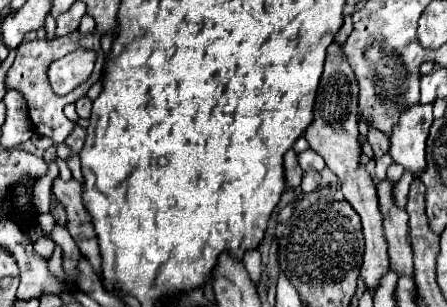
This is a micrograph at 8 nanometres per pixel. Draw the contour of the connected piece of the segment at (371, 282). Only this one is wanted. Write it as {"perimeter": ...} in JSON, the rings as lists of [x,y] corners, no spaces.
{"perimeter":[[[331,43],[327,49],[327,61],[325,61],[325,71],[321,75],[317,99],[315,99],[315,115],[313,123],[305,131],[305,139],[309,141],[309,147],[317,151],[327,167],[339,177],[341,181],[341,191],[345,199],[351,203],[351,207],[357,211],[363,223],[363,235],[365,235],[365,255],[363,255],[363,267],[361,267],[361,277],[365,279],[367,289],[377,287],[381,275],[389,271],[389,257],[387,257],[387,243],[383,237],[383,227],[381,221],[383,217],[379,215],[379,201],[377,201],[377,189],[365,167],[359,165],[359,155],[361,155],[361,145],[357,141],[359,131],[357,131],[357,83],[355,75],[343,55],[341,45]]]}

